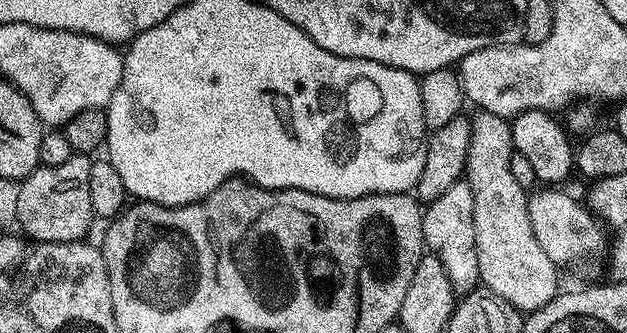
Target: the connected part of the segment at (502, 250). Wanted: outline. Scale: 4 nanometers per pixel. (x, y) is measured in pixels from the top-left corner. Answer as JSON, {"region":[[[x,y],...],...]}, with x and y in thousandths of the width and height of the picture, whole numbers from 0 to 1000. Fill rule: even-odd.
{"region":[[[775,330],[750,351],[751,411],[742,550],[754,571],[754,691],[769,862],[805,895],[828,937],[845,943],[869,919],[893,874],[888,799],[863,751],[844,670],[842,580],[825,559],[815,508],[821,429],[813,369]]]}

